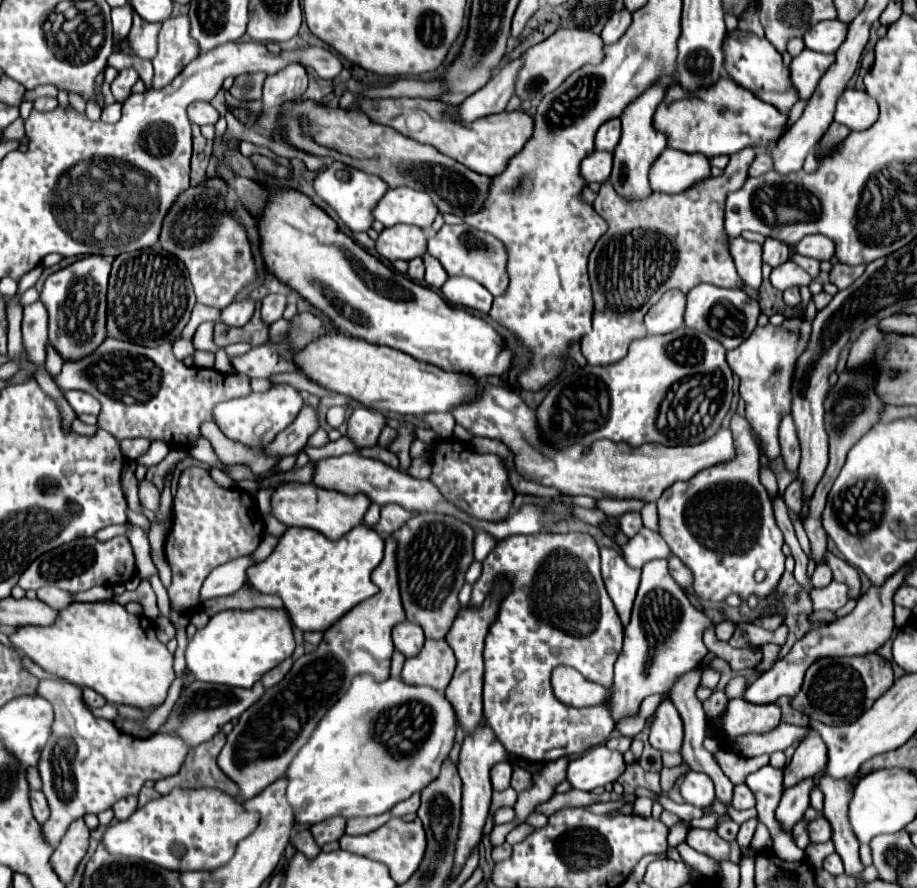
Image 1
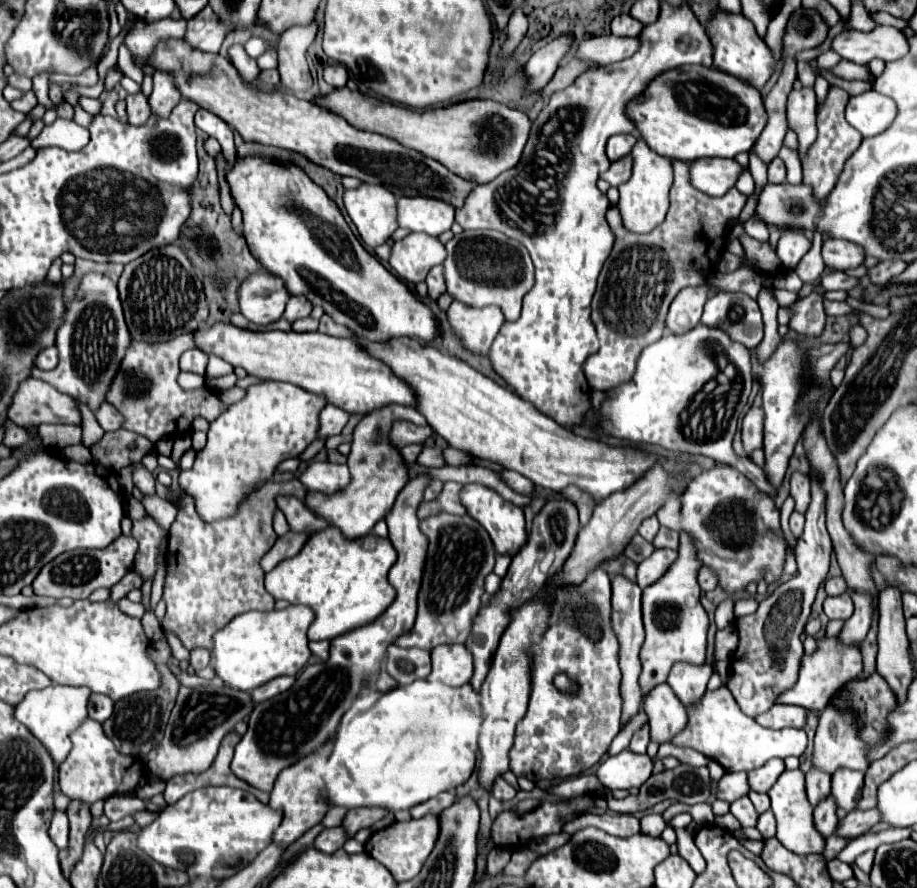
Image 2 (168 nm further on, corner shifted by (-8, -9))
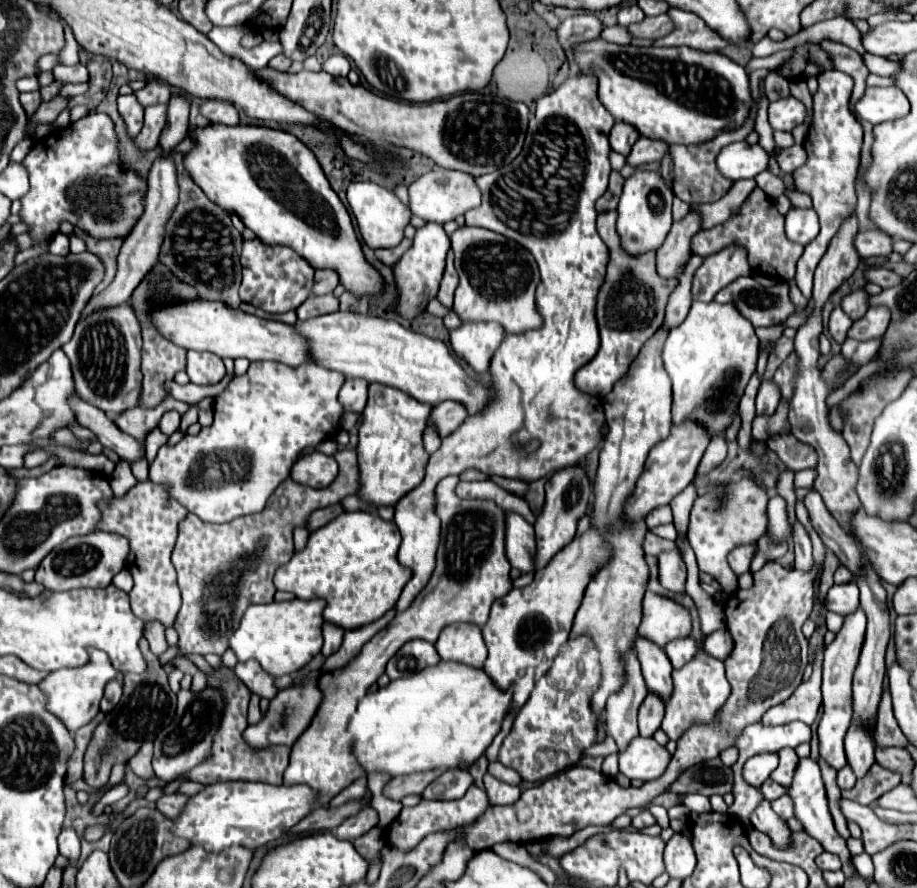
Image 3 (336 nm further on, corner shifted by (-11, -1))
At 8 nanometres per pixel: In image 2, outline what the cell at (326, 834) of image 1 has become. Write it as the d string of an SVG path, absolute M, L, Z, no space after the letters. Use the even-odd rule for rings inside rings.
M369 806L357 808L357 810L349 810L345 820L343 820L343 826L347 828L349 836L355 836L357 830L373 826L375 822L379 822L387 814L389 814L389 810L369 810Z

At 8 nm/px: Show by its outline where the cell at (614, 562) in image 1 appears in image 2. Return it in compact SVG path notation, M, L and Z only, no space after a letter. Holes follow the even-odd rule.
M615 576L611 580L613 586L613 600L611 600L611 622L613 632L619 640L619 666L621 666L621 700L623 700L623 712L621 712L621 728L627 726L627 722L641 710L643 698L641 698L641 686L639 686L639 674L641 674L641 660L639 660L639 648L645 638L643 622L641 622L641 588L633 582L629 582L623 576Z

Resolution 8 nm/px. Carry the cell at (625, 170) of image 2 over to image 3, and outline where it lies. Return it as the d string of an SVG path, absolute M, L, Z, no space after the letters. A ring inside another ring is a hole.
M640 136L636 140L636 144L632 146L632 152L626 156L626 164L638 168L638 166L650 164L650 162L660 162L666 148L668 146L664 142L656 142L656 140Z

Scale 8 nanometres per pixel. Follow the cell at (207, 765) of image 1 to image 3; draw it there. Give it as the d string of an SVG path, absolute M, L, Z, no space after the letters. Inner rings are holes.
M208 676L210 686L224 686L224 694L228 692L228 710L224 712L220 730L216 734L216 742L212 744L212 756L208 762L202 762L200 766L180 774L176 780L188 780L188 782L200 782L200 784L214 784L222 780L252 780L252 782L266 782L266 784L282 784L282 774L288 766L290 748L288 746L274 746L262 752L254 752L252 748L244 746L242 732L248 726L246 722L246 710L250 700L250 690L238 680L238 678L224 678L216 680Z

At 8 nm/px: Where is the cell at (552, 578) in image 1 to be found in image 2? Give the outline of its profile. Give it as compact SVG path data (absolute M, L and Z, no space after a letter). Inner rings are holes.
M595 568L581 586L563 588L557 594L555 618L557 626L551 626L533 650L533 672L531 672L531 700L525 718L517 724L513 750L509 752L509 770L515 776L525 776L531 782L559 780L579 776L581 772L595 766L607 752L611 740L617 736L621 720L621 696L619 696L619 642L611 628L611 584L603 568ZM565 674L577 682L579 694L561 694L553 686L553 678Z

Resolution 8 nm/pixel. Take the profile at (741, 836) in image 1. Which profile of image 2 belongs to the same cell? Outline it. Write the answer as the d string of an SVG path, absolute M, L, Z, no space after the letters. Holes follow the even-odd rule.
M767 810L765 814L759 816L759 822L757 822L757 830L763 832L765 838L771 838L775 836L775 818L773 818L773 812Z

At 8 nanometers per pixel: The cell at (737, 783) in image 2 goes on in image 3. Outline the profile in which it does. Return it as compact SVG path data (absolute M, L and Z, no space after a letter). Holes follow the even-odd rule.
M758 754L756 758L750 758L744 764L744 780L754 786L760 788L762 782L772 774L772 770L778 766L778 756L776 754Z

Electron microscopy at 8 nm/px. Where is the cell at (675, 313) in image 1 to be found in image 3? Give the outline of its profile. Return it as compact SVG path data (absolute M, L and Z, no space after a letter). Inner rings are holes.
M730 246L724 252L710 254L692 278L692 302L712 302L714 294L740 276L752 274L744 262L744 250Z

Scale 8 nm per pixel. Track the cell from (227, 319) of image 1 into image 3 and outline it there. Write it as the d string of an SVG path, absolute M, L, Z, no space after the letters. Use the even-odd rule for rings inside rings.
M246 240L240 262L242 262L242 284L240 284L242 302L262 308L264 312L270 314L282 314L288 310L296 310L308 298L314 270L294 250L288 250L286 246L264 246L258 240Z

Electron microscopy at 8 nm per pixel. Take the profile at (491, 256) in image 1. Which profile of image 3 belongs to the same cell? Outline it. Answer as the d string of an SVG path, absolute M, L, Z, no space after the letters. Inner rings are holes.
M472 226L458 228L450 236L450 242L460 276L454 294L454 310L458 310L460 320L494 320L510 334L520 334L540 326L540 316L536 314L534 304L534 290L540 282L538 264L522 244L492 230Z

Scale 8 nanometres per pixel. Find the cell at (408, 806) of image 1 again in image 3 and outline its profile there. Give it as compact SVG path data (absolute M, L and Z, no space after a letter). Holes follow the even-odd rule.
M456 770L438 776L422 792L422 800L458 800L472 786L472 776L466 770Z

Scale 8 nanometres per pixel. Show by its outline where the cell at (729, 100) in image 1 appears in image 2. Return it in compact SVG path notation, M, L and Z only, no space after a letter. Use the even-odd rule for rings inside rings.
M679 66L653 78L645 94L629 102L629 120L653 152L671 160L677 158L683 162L693 162L699 158L735 158L739 152L749 152L765 128L767 114L759 90L749 86L749 82L741 82L739 78L733 78L717 68Z

